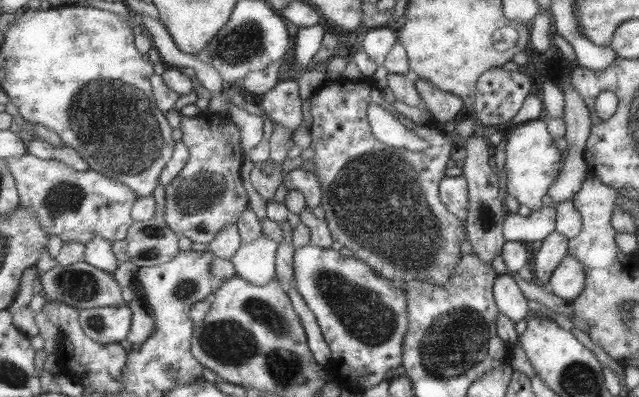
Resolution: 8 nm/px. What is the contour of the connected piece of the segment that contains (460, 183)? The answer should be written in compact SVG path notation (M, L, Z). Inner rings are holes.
M463 175L445 176L440 182L440 199L459 220L467 219L469 210L468 182Z

